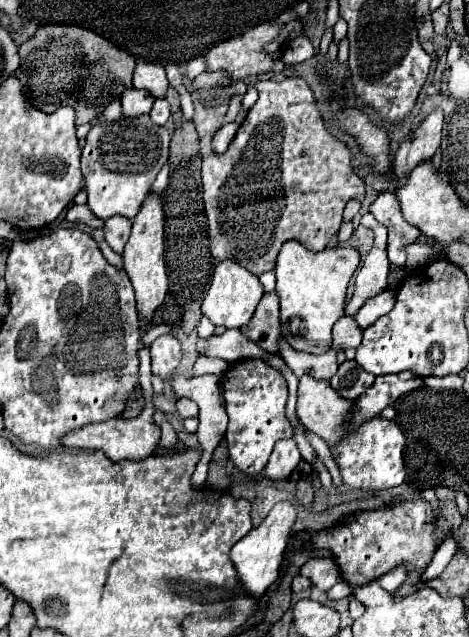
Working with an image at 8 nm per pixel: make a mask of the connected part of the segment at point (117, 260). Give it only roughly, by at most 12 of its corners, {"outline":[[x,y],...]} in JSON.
{"outline":[[104,241],[98,243],[104,257],[119,270],[123,269],[123,258]]}

